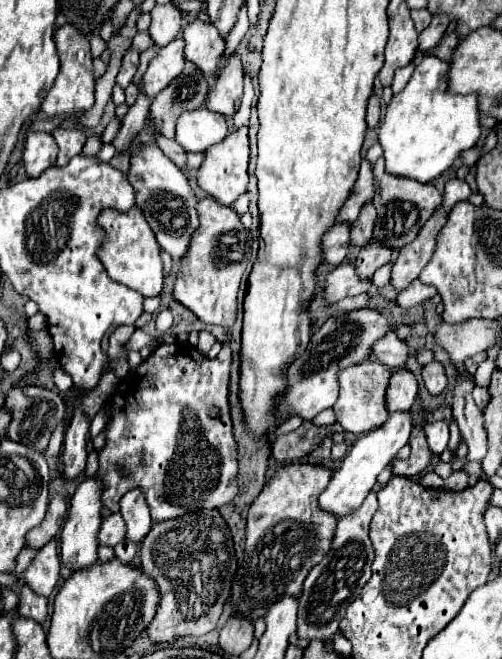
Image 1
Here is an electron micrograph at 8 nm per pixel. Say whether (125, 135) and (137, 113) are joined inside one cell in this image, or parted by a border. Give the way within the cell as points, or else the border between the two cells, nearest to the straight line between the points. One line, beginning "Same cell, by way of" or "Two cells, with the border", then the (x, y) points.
Same cell, by way of (128, 124)

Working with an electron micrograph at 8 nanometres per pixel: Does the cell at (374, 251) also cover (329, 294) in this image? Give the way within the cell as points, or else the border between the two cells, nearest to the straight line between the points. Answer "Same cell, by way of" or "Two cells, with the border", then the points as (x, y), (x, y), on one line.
Two cells, with the border (353, 261), (354, 265), (356, 265), (357, 276), (360, 279), (371, 281)

